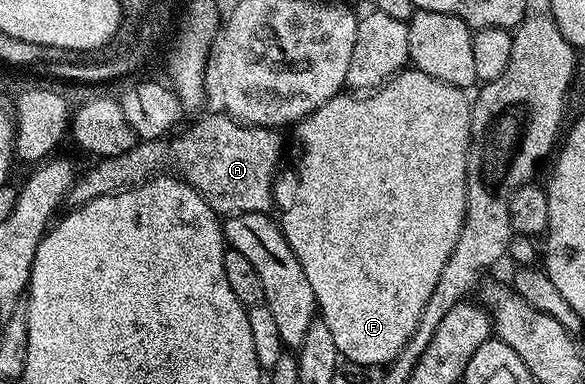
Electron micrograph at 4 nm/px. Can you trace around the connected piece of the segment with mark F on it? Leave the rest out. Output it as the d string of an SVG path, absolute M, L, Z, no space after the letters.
M415 70L400 71L391 79L385 81L384 84L381 84L379 88L369 91L367 94L348 95L350 96L341 94L330 98L330 102L318 106L318 110L314 110L306 119L295 125L294 132L296 132L296 140L300 143L300 173L296 176L296 204L290 205L289 208L285 210L284 217L279 217L278 223L281 230L284 231L286 242L290 242L290 250L294 250L294 254L306 274L306 279L310 282L310 290L314 290L319 319L324 320L326 326L330 326L330 335L334 337L334 346L338 346L341 357L349 364L386 366L396 357L398 350L402 350L402 346L406 346L406 338L410 338L410 334L414 334L414 326L418 326L418 322L422 318L422 310L426 307L426 302L430 299L430 293L433 292L435 284L438 283L438 278L442 274L442 266L446 266L446 262L458 242L460 231L464 225L466 190L468 189L468 147L472 141L472 106L470 96L468 96L469 93L465 91L465 89L455 88L446 82L438 82L438 78L430 78L430 74L422 74Z

